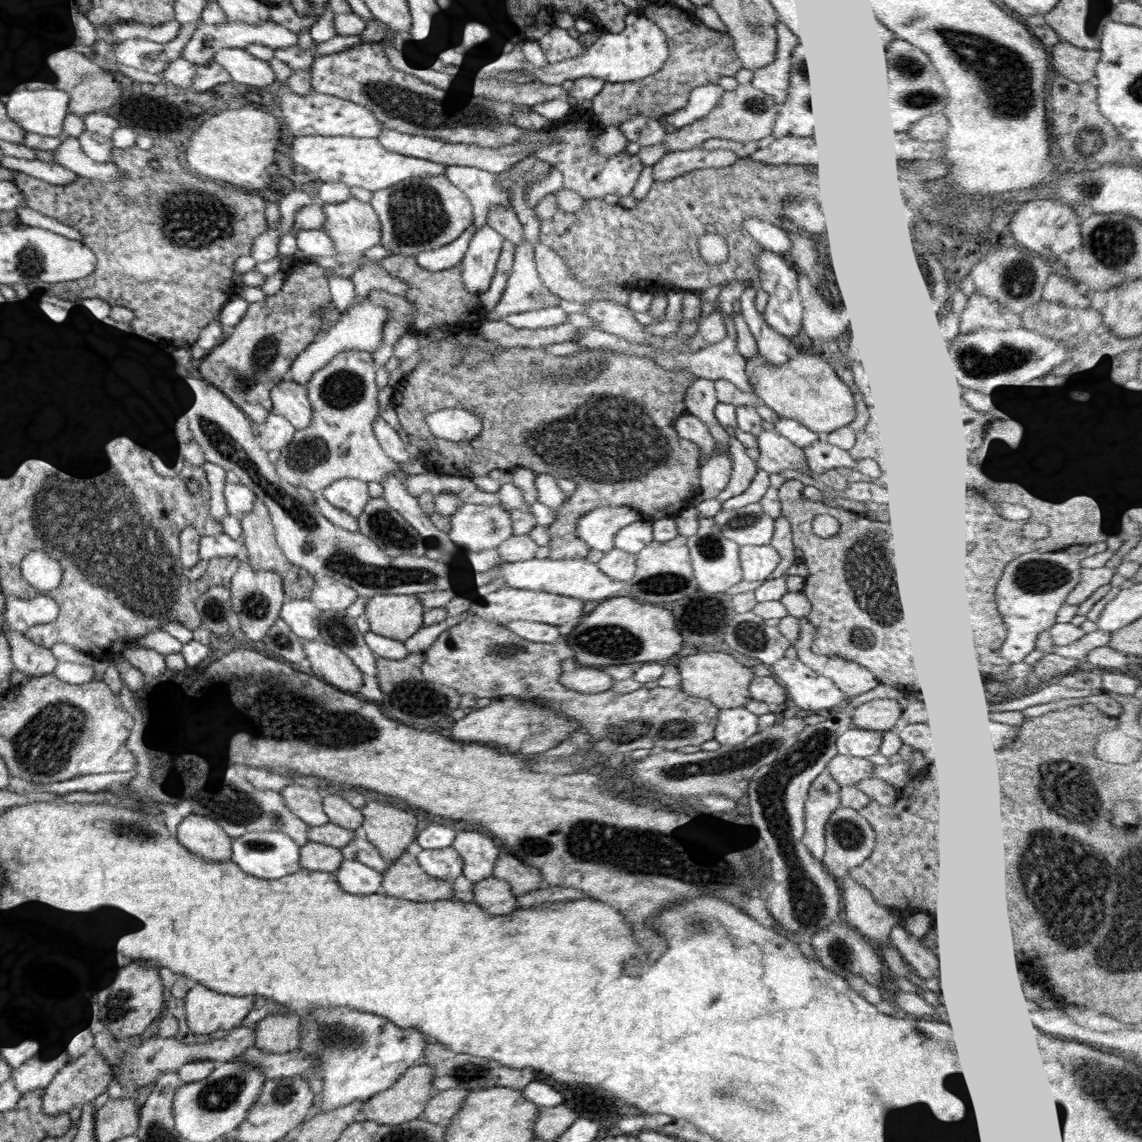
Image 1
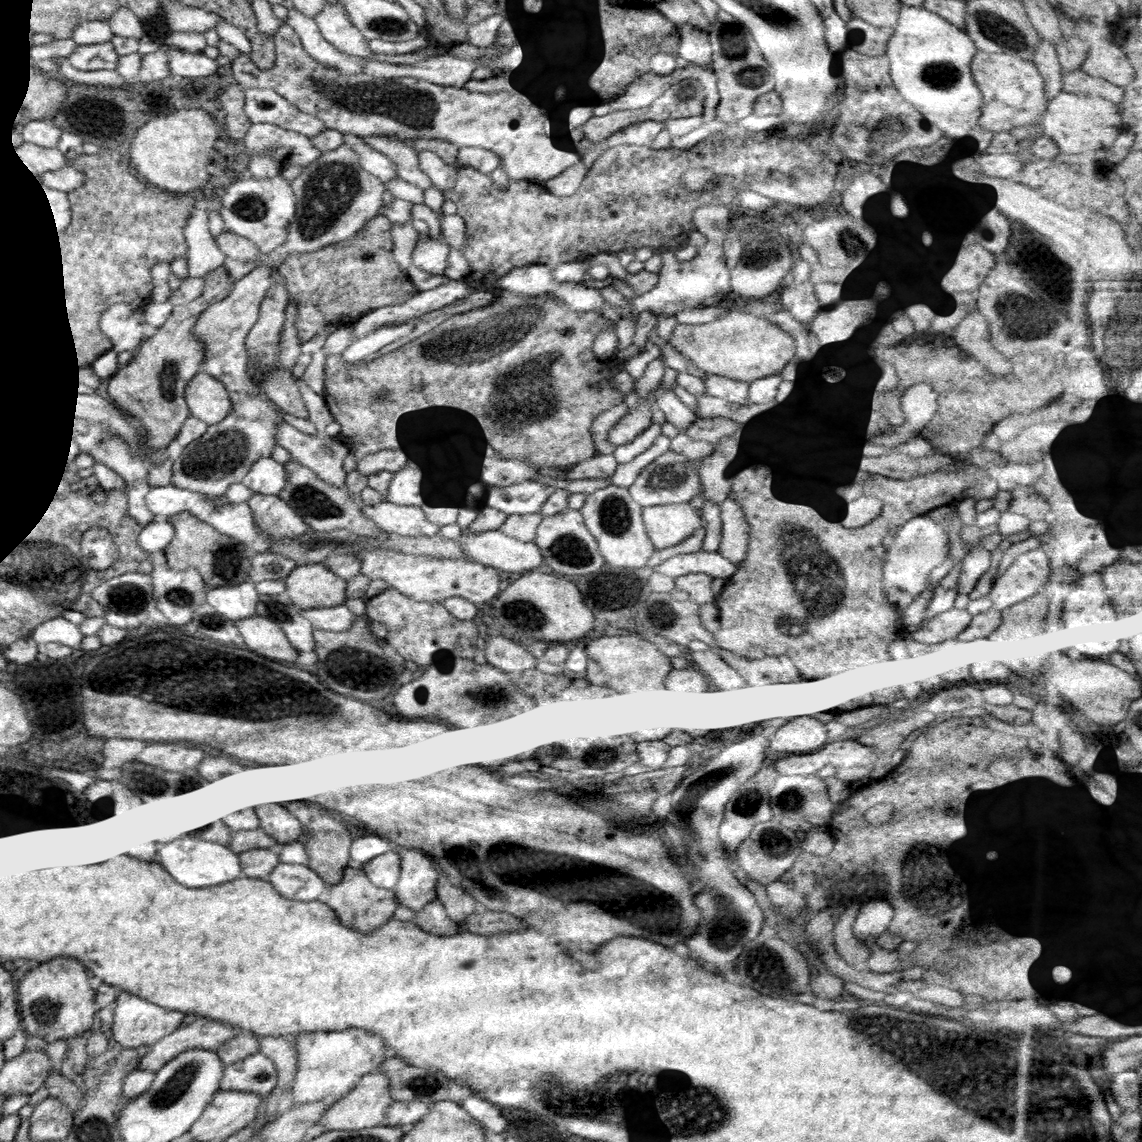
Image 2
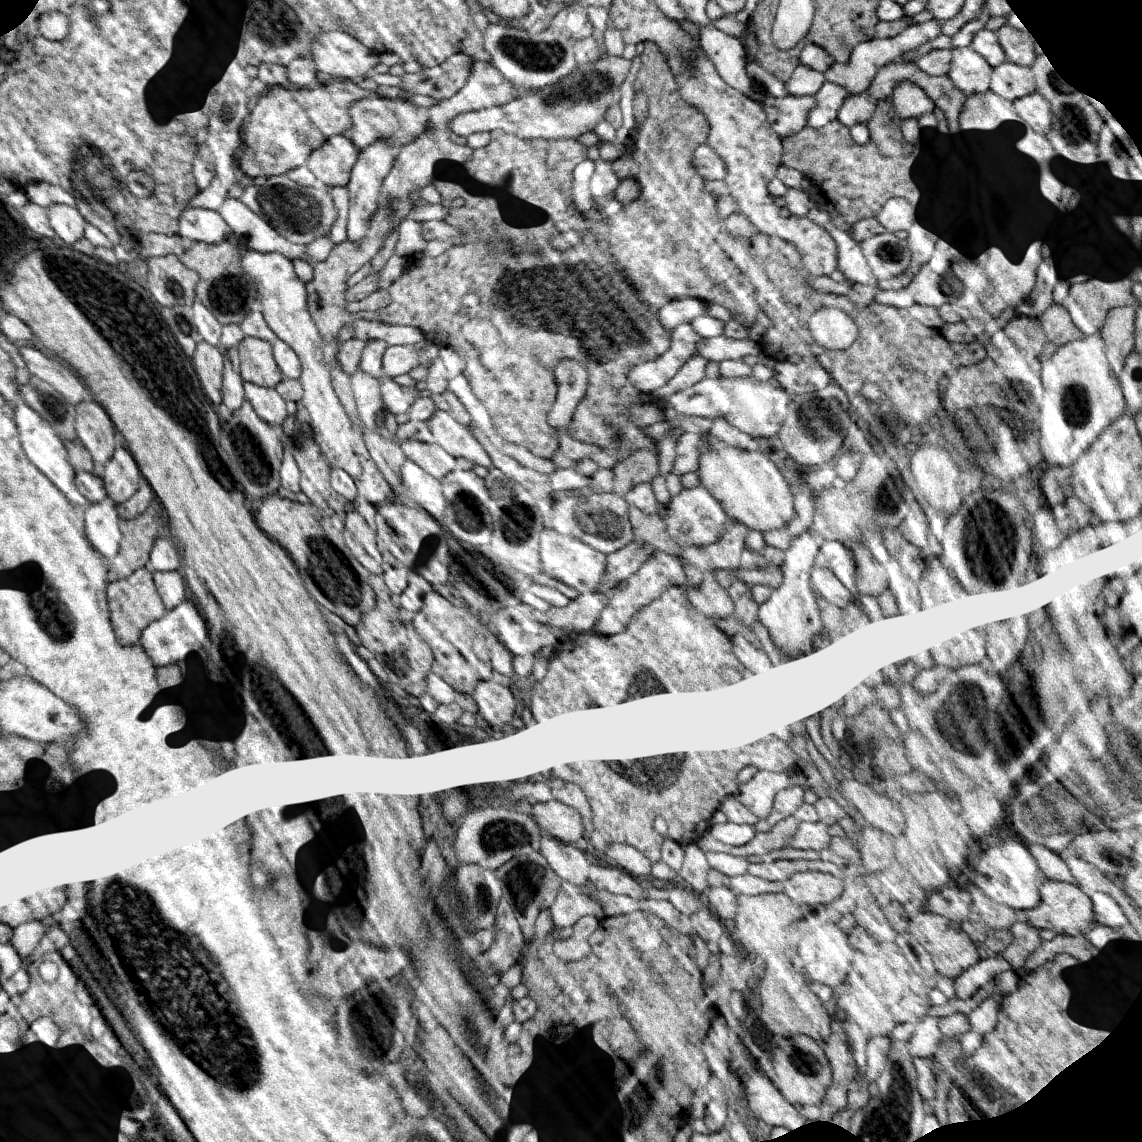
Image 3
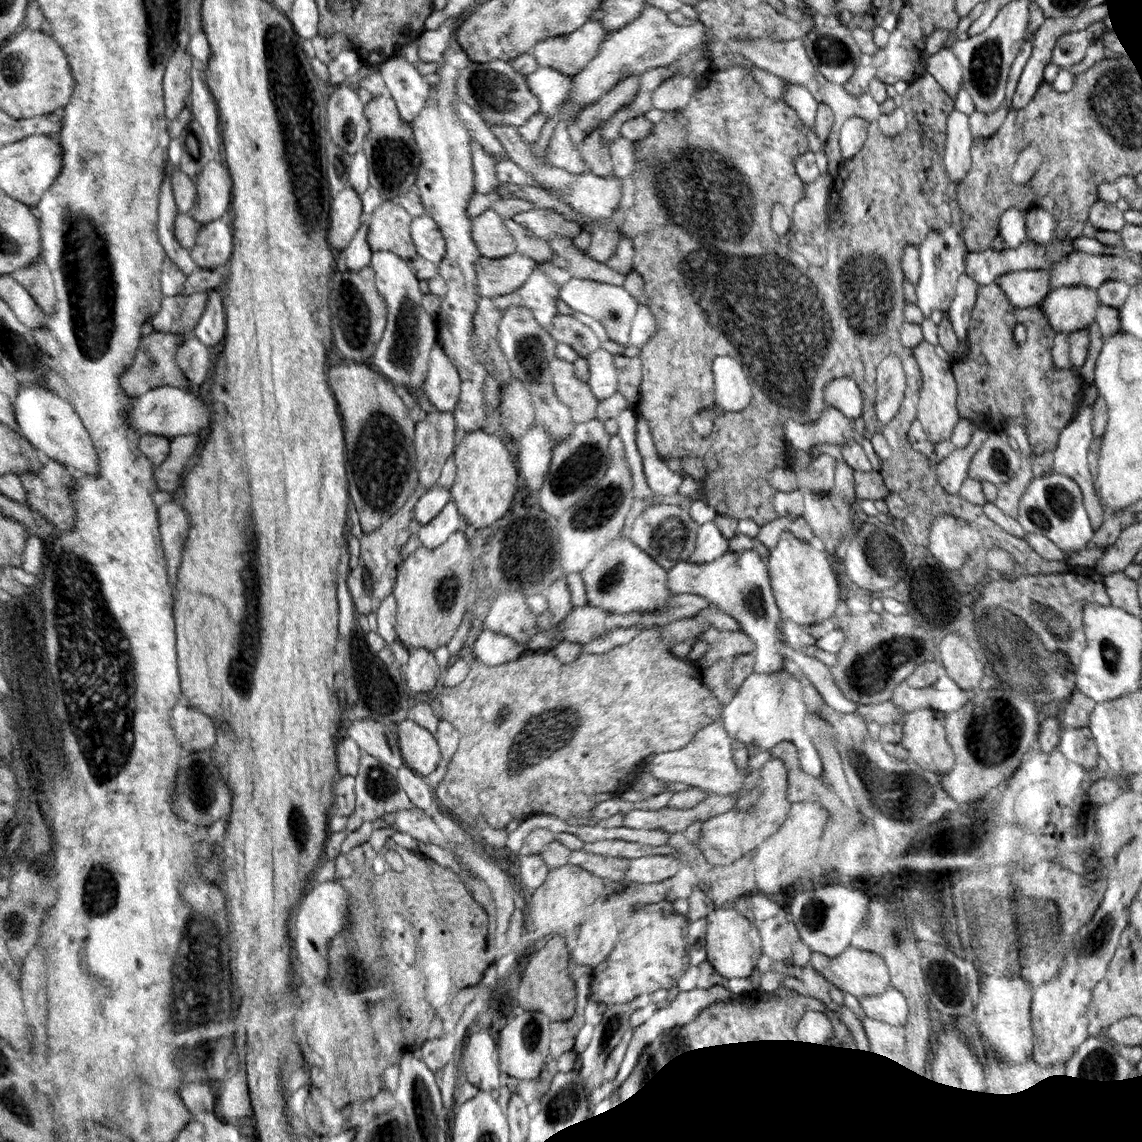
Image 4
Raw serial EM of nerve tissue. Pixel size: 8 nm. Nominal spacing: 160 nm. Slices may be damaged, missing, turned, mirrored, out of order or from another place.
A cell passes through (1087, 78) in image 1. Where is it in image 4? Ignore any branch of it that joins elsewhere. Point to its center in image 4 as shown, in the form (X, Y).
(1120, 587)

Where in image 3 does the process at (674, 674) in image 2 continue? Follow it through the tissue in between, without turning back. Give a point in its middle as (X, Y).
(497, 705)

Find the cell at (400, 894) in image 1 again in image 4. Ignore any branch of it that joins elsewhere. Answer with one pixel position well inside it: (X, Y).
(155, 365)

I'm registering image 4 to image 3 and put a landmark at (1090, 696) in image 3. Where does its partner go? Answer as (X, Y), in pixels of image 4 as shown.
(1031, 859)

